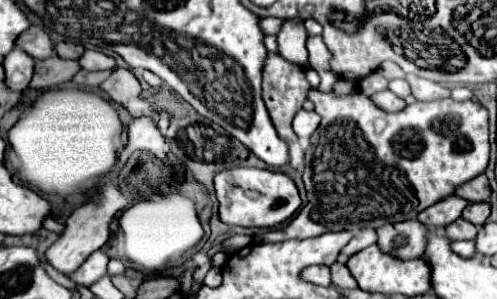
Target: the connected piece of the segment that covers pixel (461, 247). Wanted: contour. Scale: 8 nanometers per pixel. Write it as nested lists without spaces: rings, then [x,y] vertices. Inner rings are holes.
[[[462,240],[462,242],[452,242],[452,248],[454,248],[454,252],[460,256],[466,256],[466,258],[470,258],[470,256],[476,256],[476,248],[474,248],[474,242],[470,240],[470,242],[466,242],[466,240]]]

